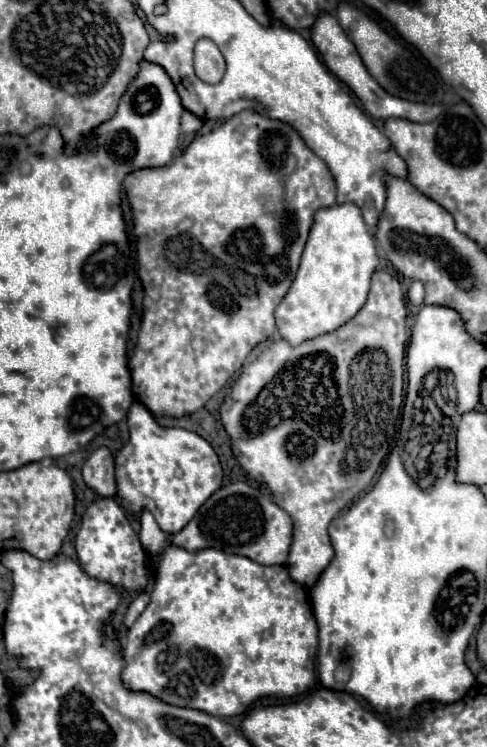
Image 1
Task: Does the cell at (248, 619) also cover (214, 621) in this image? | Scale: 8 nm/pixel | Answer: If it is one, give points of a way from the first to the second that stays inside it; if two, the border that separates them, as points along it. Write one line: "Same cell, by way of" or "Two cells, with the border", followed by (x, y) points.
Same cell, by way of (231, 625)

